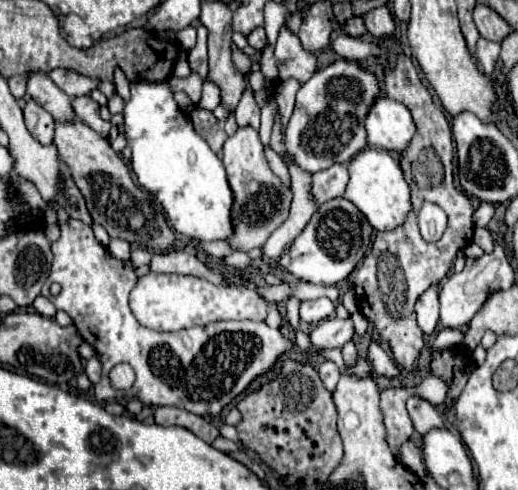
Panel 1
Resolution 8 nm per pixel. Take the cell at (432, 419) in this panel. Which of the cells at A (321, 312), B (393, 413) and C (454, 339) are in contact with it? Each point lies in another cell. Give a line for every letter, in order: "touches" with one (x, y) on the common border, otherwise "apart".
A: apart
B: touches (409, 416)
C: apart

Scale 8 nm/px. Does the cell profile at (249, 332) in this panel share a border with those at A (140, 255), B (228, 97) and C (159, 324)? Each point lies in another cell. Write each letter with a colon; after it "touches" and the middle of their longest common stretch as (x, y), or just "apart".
A: touches (134, 269)
B: apart
C: touches (180, 328)

